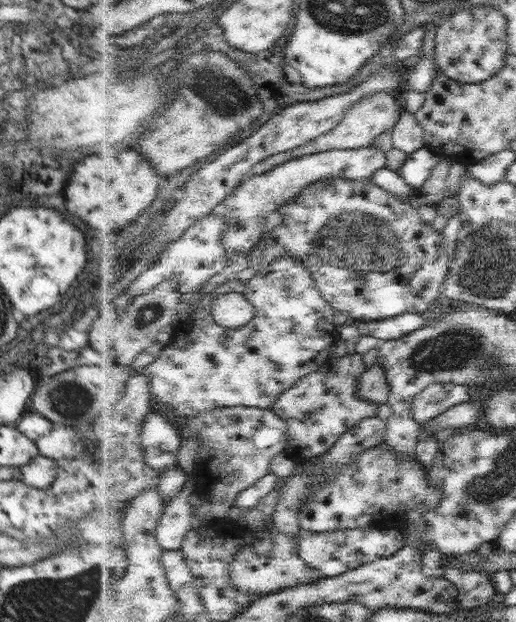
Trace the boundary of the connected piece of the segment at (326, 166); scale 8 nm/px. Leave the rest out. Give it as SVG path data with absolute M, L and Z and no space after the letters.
M370 146L370 147L365 147L362 149L337 149L334 151L329 151L329 152L322 152L319 154L312 154L312 155L306 155L304 158L300 159L295 159L292 160L291 162L288 162L284 165L279 165L275 170L272 170L268 172L267 174L262 174L262 175L255 175L252 174L250 175L244 182L242 182L239 187L233 192L232 196L226 199L224 203L220 204L218 208L214 210L214 213L212 213L212 216L226 216L228 220L231 220L231 226L227 228L227 232L225 232L225 245L227 246L228 252L229 252L229 262L232 264L232 262L236 262L238 258L242 258L246 252L249 252L250 256L250 250L254 250L255 246L259 244L261 241L260 238L262 238L262 235L264 234L264 230L266 230L266 222L268 222L268 216L270 214L274 213L277 210L281 210L281 208L285 205L288 204L288 202L292 202L294 198L300 196L300 194L305 190L310 188L313 184L319 183L321 180L325 181L328 178L332 178L333 176L339 177L339 178L349 178L349 179L355 179L355 180L366 180L370 181L373 180L374 177L376 177L376 173L378 171L387 168L387 152L384 150L380 150L380 148L376 148L376 146Z

